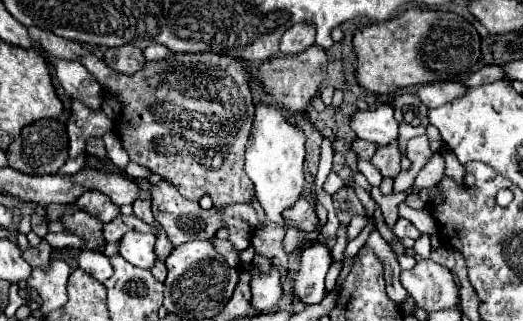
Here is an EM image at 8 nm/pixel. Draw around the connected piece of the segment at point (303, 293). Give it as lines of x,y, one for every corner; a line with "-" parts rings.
322,241
306,247
302,253
302,263
296,273
294,295
298,295
304,303
320,303
324,299
324,279
332,265
330,247

